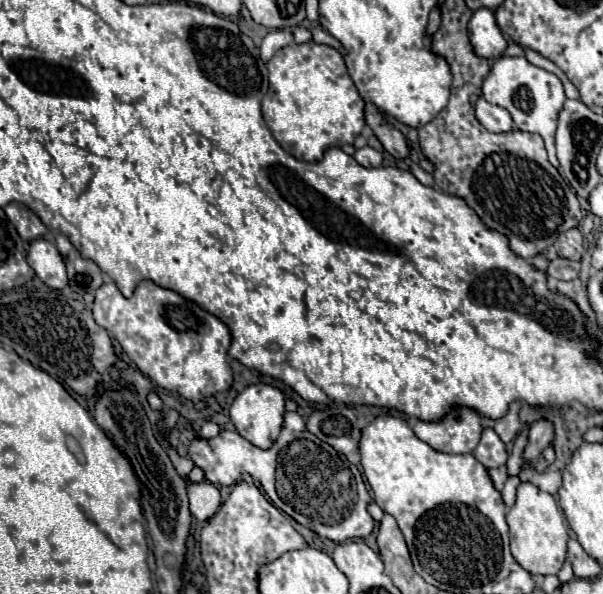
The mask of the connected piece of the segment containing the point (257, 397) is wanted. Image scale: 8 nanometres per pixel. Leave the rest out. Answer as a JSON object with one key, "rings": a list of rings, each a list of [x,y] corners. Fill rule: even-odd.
{"rings":[[[250,384],[246,386],[230,404],[230,420],[236,426],[238,434],[252,442],[254,446],[268,448],[280,434],[282,426],[282,416],[284,416],[284,396],[278,388],[270,384]]]}

